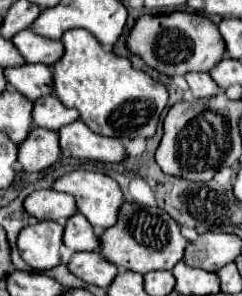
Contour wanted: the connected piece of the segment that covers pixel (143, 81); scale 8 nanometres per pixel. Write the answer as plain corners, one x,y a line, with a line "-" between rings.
72,29
66,31
62,37
64,43
64,57
52,67
54,69
54,93
56,97
72,109
80,111
80,119
98,135
106,137
154,137
158,129
158,121
162,111
168,105
168,89
154,81
148,73
138,71
132,67
132,63
126,57
118,57
114,53
106,53
102,45
90,35
90,31

